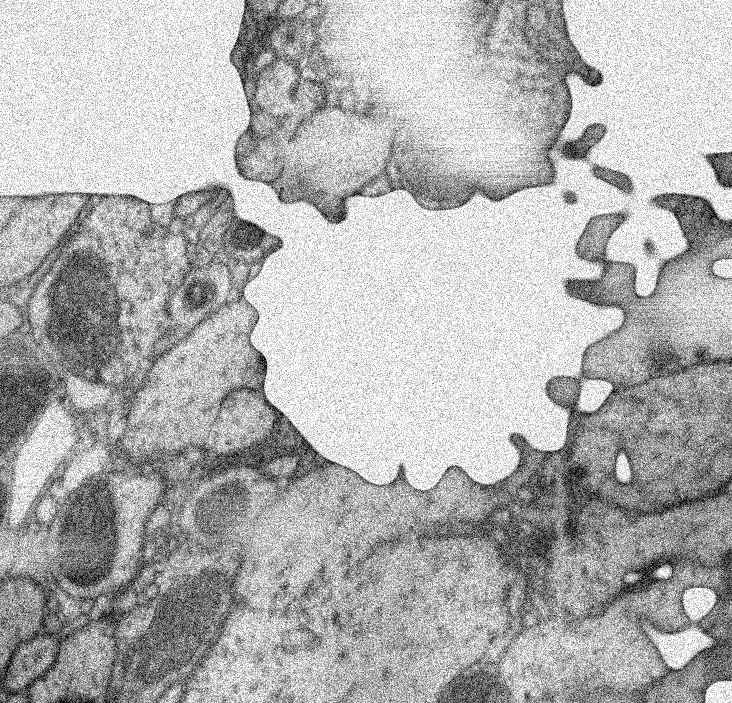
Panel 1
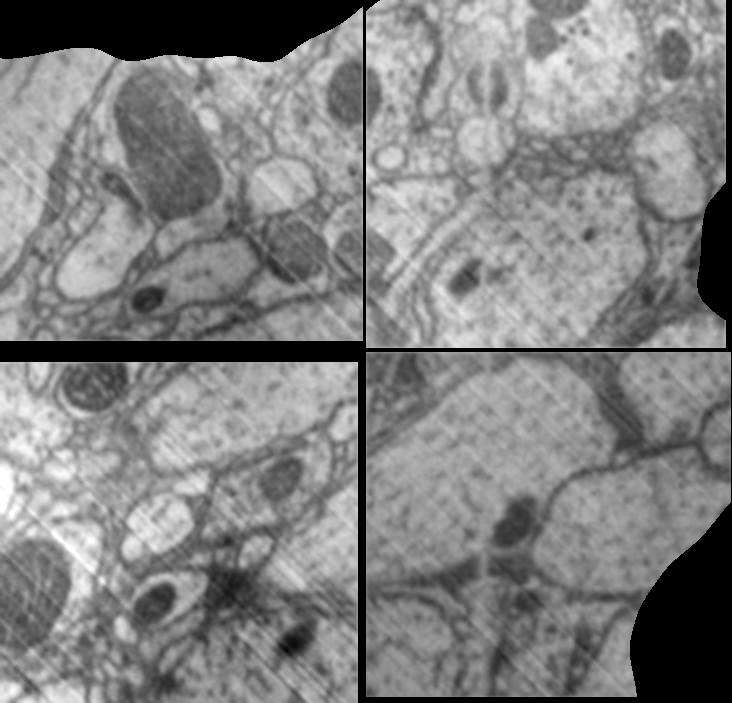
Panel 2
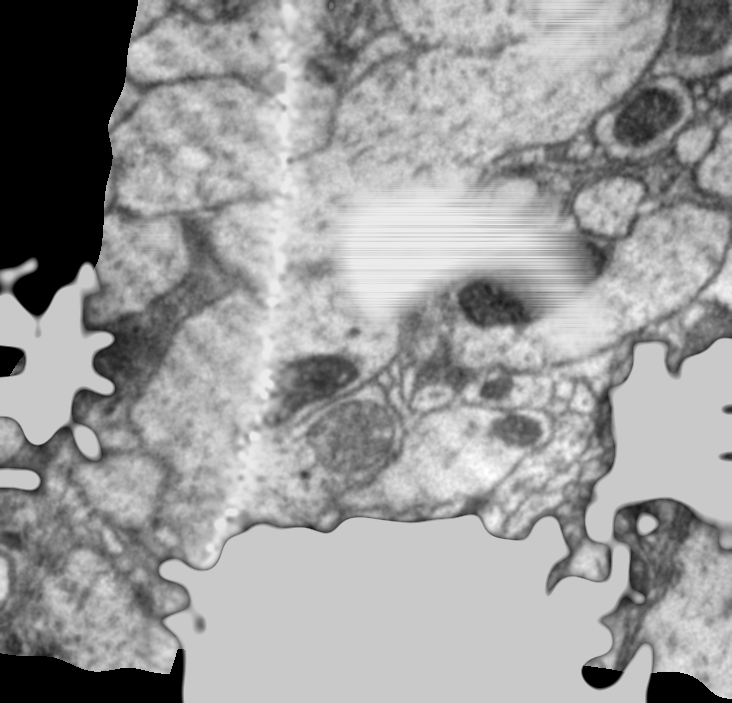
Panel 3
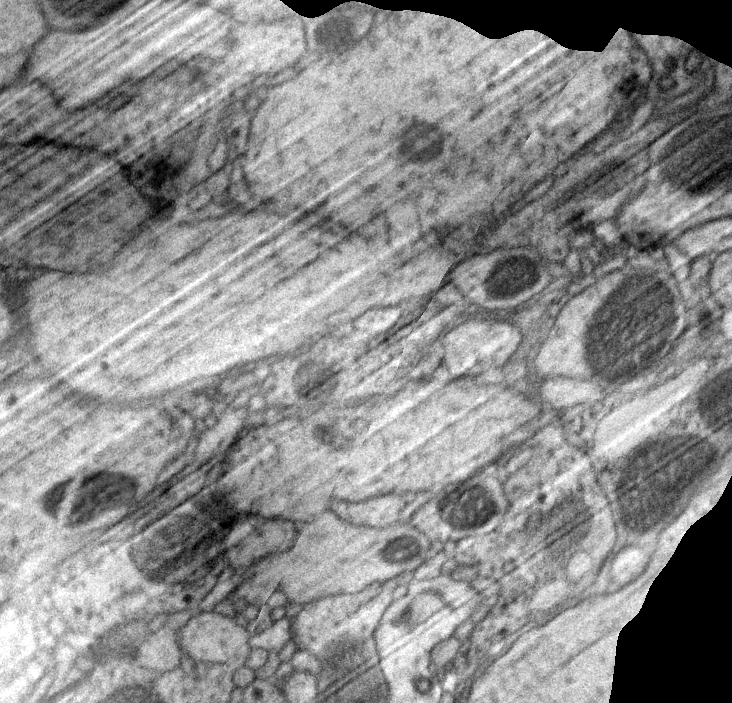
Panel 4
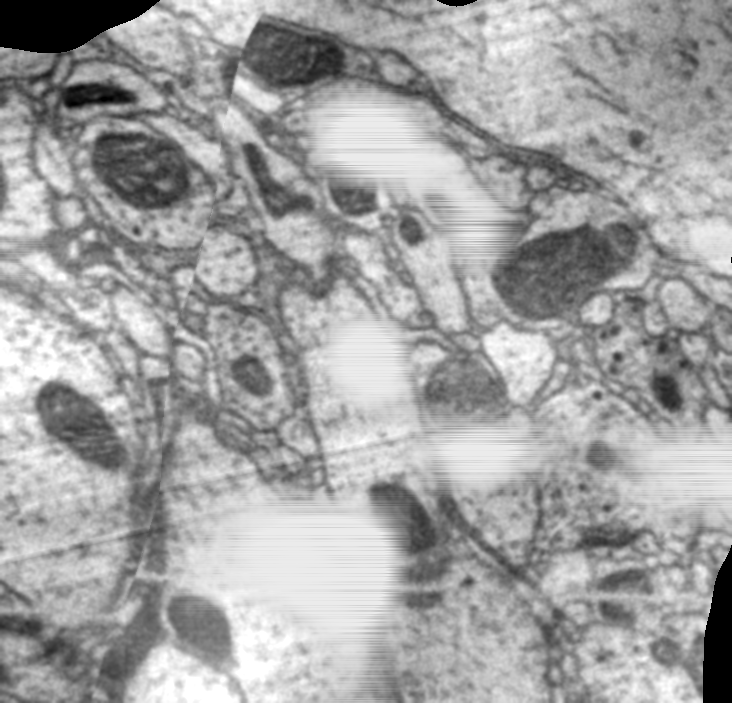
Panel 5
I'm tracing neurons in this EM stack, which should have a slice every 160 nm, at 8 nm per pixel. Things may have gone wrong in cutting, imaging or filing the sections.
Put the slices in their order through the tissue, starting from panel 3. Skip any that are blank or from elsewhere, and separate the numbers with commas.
3, 1, 4, 2, 5

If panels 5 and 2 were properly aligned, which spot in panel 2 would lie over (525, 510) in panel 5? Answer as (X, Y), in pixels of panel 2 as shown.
(402, 191)

